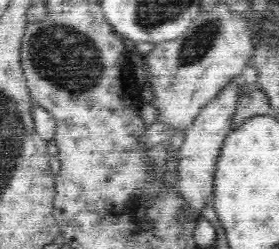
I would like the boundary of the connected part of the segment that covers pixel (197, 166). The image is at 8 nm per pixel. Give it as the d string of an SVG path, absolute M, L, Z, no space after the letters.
M234 78L209 105L200 110L194 122L185 129L185 138L177 154L177 179L181 186L182 197L186 199L186 203L192 205L194 215L202 214L204 206L210 202L209 198L213 197L213 180L218 155L227 134L234 129L232 118L236 113L239 100L238 86L241 82L241 78Z

